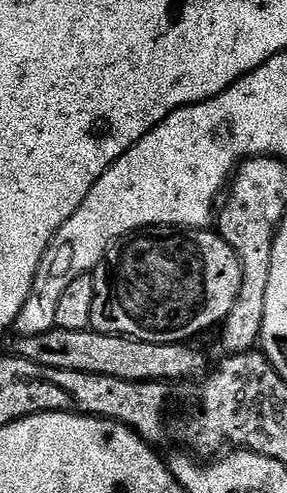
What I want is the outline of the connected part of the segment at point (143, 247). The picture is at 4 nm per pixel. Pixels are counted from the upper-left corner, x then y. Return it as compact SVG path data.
M172 228L167 231L167 234L168 238L147 238L149 236L147 233L137 232L117 238L108 247L104 254L103 263L96 267L92 278L94 312L92 313L91 329L98 331L99 334L118 334L122 338L133 338L150 344L174 344L175 342L188 344L196 340L192 338L198 337L203 330L208 330L211 326L213 328L219 327L223 323L225 316L230 312L230 308L234 308L234 300L238 300L238 288L242 288L242 264L234 252L234 248L230 248L230 244L226 244L226 240L212 228L201 228L199 230Z

